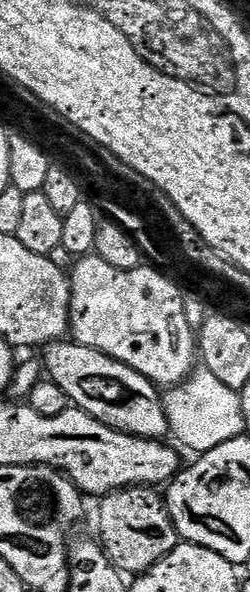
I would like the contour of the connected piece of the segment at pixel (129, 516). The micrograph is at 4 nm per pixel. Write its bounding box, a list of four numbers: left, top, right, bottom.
[98,487,180,575]

